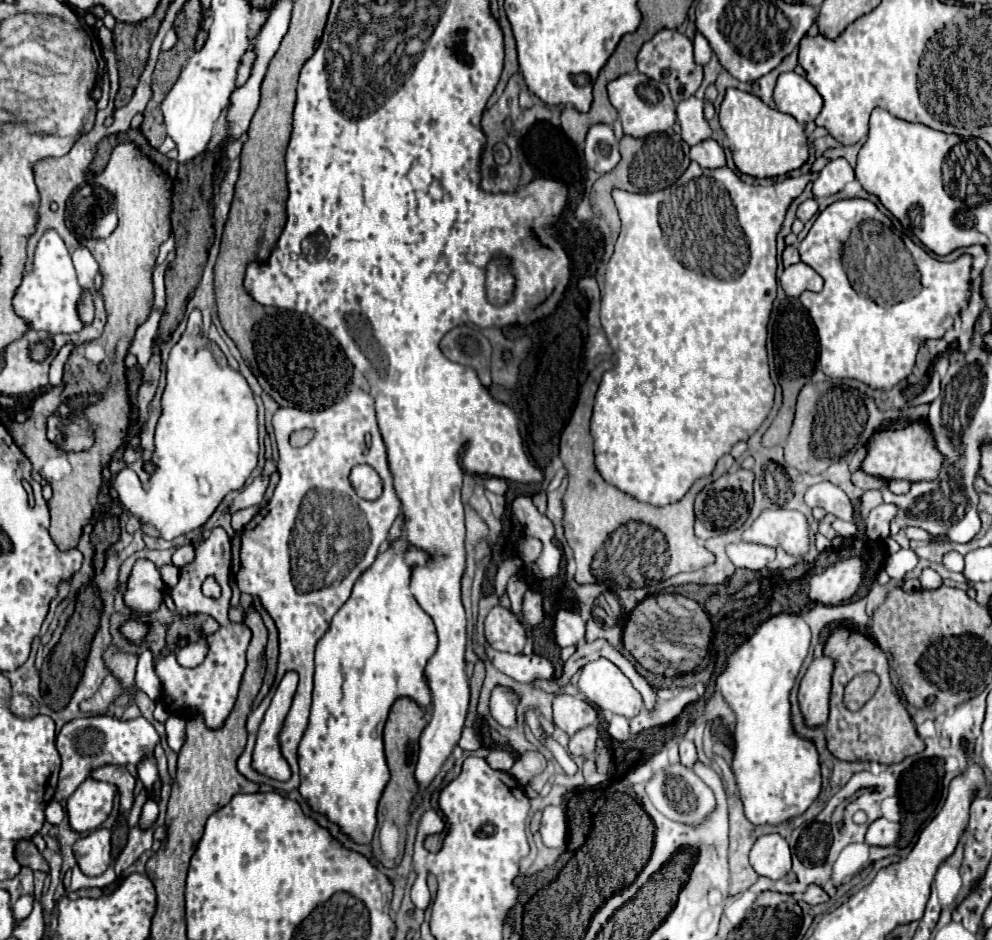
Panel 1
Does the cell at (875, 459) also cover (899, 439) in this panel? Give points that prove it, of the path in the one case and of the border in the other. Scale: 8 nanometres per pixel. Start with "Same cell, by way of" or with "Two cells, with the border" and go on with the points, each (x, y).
Same cell, by way of (884, 437)

